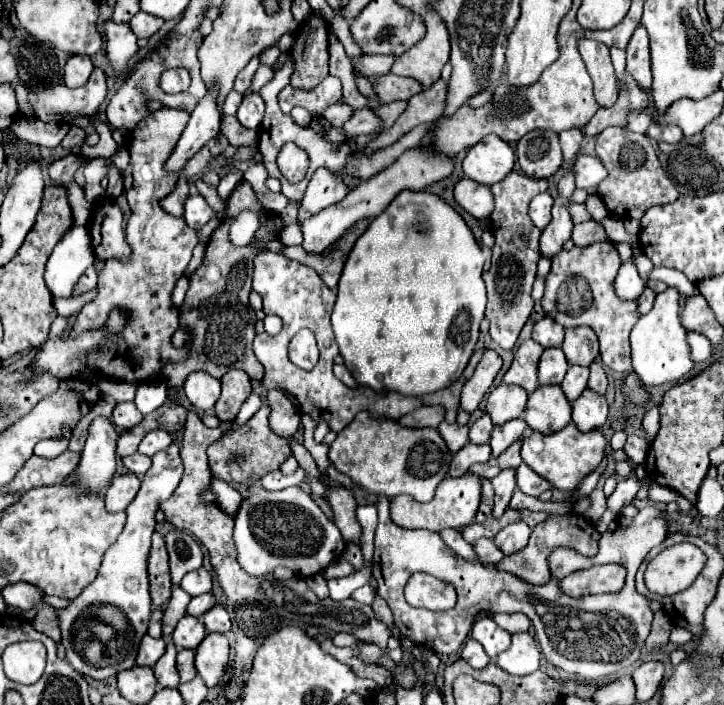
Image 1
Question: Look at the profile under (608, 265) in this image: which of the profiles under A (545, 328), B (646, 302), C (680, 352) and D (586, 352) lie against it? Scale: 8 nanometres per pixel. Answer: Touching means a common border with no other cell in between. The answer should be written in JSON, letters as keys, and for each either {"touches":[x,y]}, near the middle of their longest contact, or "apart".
{"A":{"touches":[555,321]},"B":{"touches":[637,308]},"C":{"touches":[629,343]},"D":{"touches":[591,330]}}

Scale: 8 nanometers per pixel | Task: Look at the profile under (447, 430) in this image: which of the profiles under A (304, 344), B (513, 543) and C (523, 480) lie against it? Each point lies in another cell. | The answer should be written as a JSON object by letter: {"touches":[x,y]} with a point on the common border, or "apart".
{"A":"apart","B":"apart","C":"apart"}

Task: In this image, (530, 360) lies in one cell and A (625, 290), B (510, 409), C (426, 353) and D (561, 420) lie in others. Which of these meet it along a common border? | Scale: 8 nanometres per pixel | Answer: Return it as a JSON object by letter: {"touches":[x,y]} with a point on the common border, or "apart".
{"A":"apart","B":{"touches":[517,385]},"C":"apart","D":{"touches":[534,390]}}

